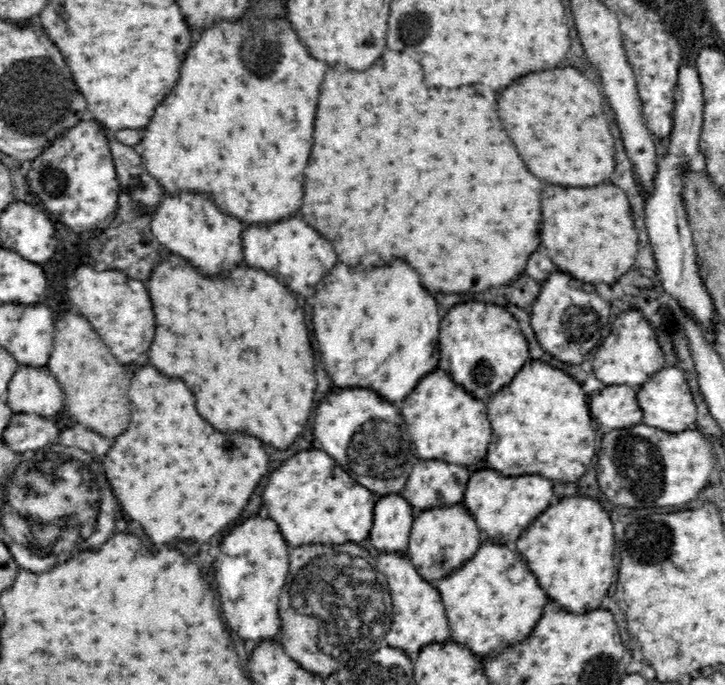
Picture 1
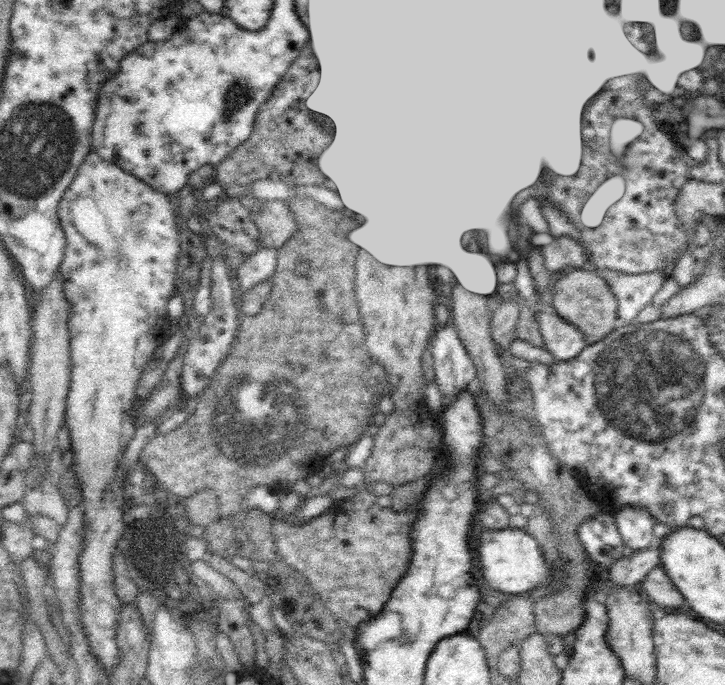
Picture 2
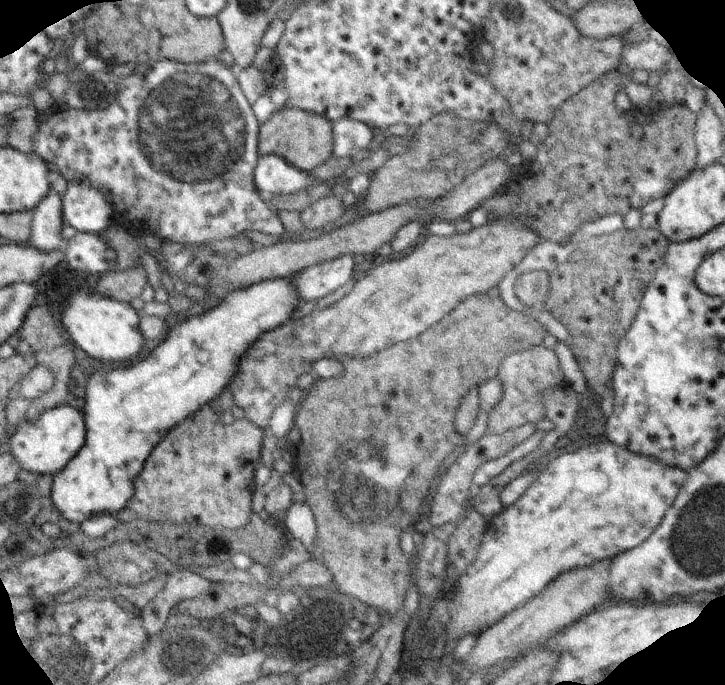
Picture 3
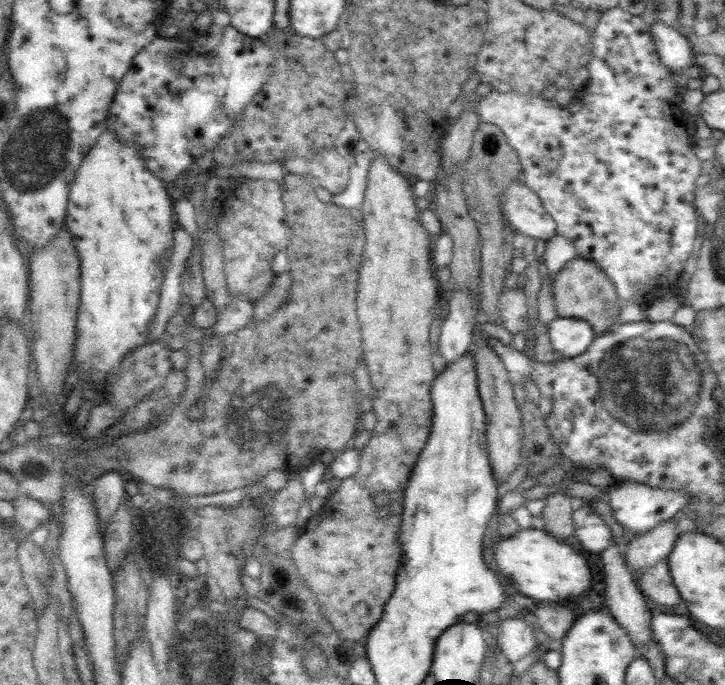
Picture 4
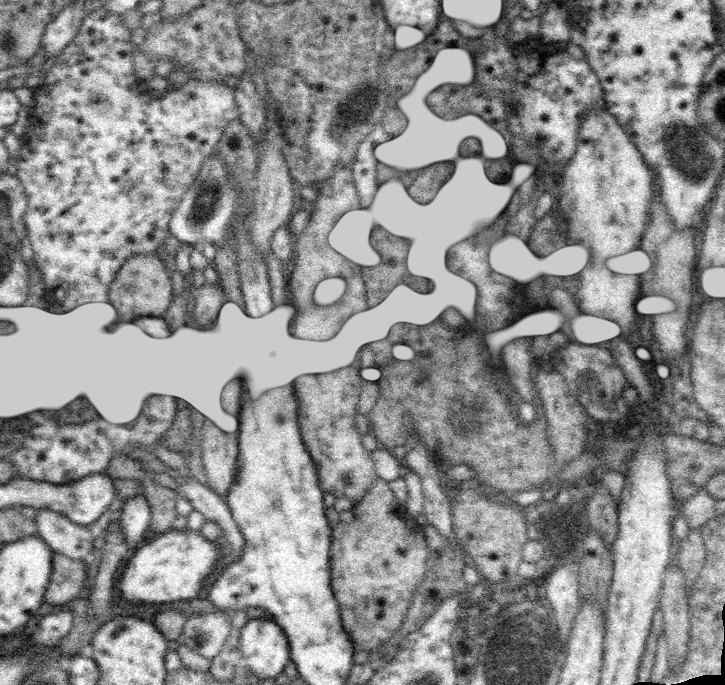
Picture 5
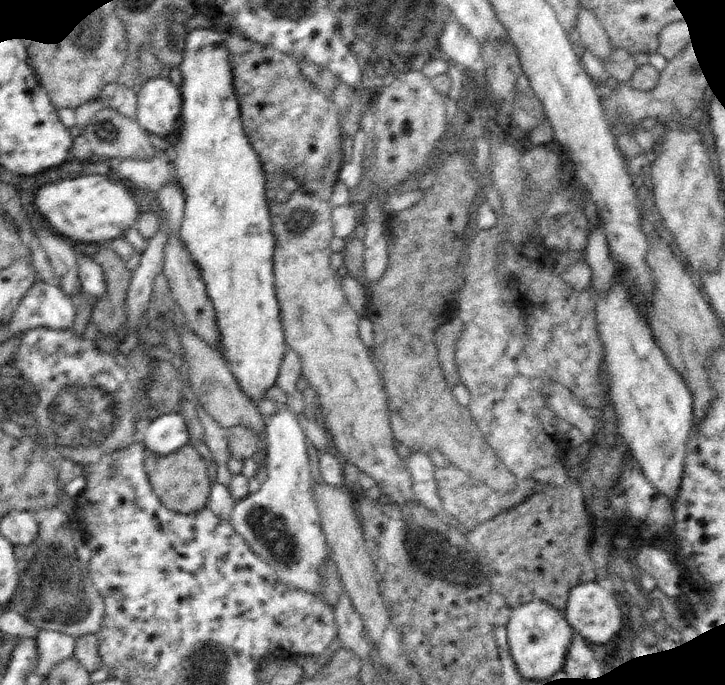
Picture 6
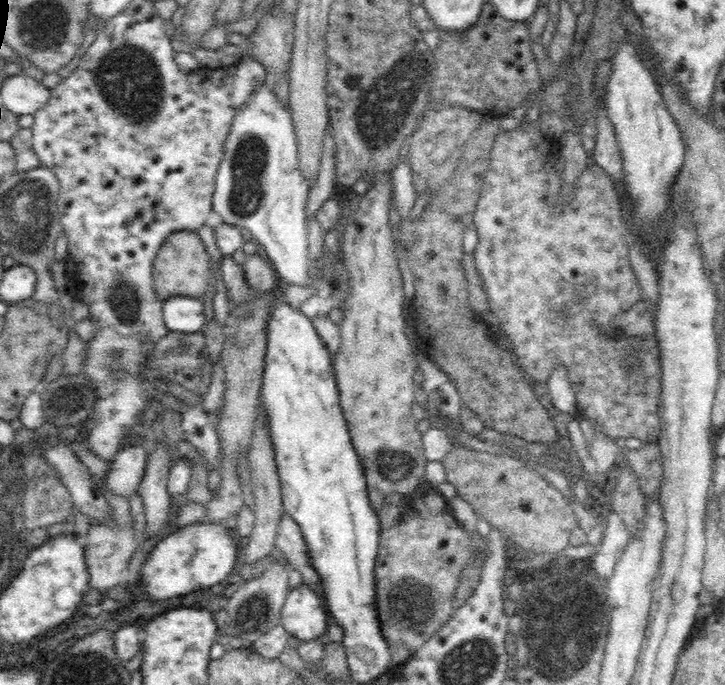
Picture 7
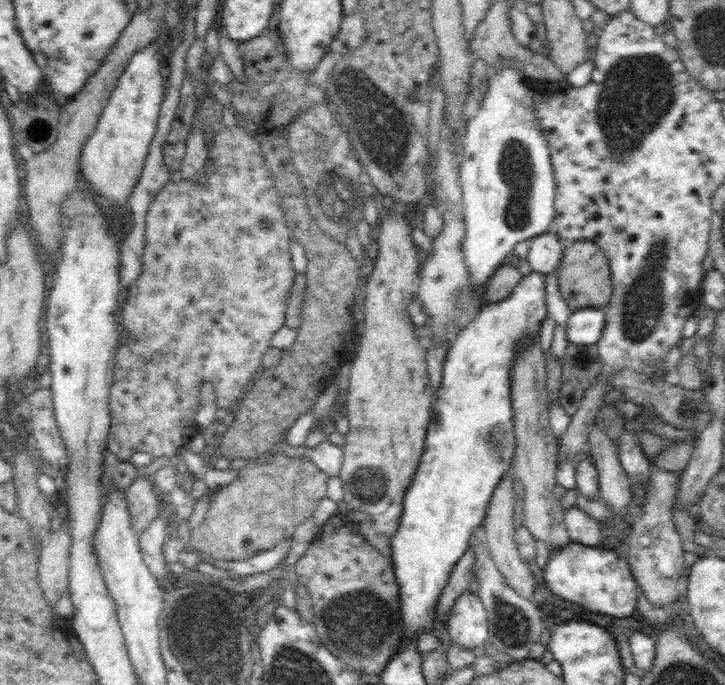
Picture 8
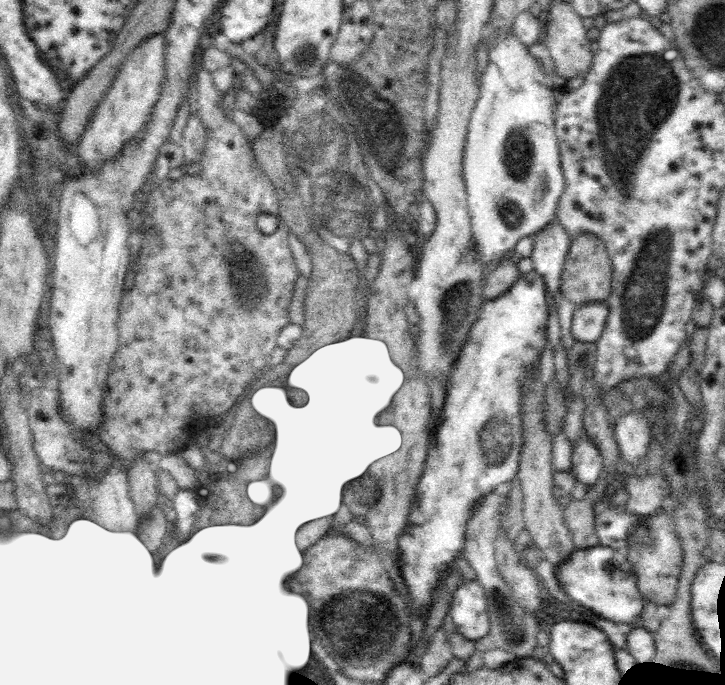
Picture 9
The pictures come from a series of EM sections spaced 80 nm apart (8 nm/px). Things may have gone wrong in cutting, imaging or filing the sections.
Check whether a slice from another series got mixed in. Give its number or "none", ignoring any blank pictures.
1

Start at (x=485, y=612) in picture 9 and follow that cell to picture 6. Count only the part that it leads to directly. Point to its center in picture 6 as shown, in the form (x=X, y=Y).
(x=158, y=105)

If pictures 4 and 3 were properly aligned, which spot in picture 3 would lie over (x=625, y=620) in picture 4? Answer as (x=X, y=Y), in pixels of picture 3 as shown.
(x=2, y=272)

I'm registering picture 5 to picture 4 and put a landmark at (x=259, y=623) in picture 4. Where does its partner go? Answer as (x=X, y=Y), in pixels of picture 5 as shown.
(x=465, y=623)

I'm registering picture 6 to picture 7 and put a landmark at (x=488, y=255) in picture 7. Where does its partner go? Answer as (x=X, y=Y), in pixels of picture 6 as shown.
(x=468, y=375)

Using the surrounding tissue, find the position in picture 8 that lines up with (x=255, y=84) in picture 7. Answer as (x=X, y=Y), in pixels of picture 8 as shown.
(x=508, y=100)

